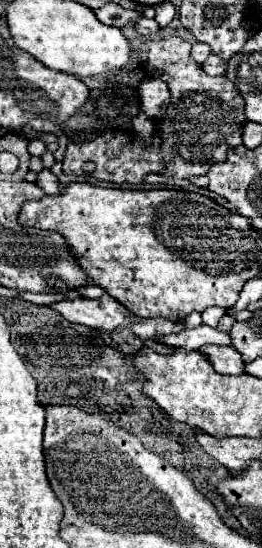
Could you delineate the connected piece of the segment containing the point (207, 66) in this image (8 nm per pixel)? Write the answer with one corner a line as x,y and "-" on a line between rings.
210,55
210,57
204,61
202,69
204,69
208,75
222,75
222,73
224,73
224,69
226,69
226,61
224,61
222,57

